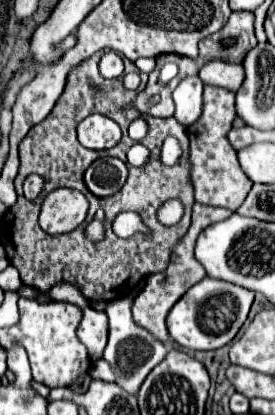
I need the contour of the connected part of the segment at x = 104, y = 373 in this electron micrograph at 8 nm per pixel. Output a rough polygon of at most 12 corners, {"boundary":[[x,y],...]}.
{"boundary":[[106,360],[92,364],[90,376],[114,382],[114,372]]}

